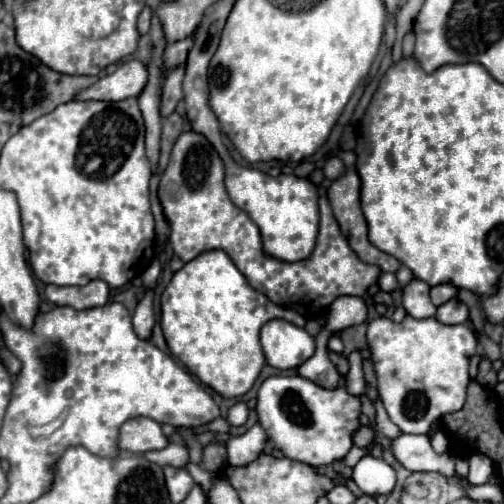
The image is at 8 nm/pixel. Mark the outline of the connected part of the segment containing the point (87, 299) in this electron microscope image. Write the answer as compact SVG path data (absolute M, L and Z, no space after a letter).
M91 280L87 286L53 286L45 288L45 296L57 306L95 308L103 306L109 298L109 286L103 280Z

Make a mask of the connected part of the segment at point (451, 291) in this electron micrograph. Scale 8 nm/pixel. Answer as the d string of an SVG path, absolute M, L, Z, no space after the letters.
M439 284L439 286L431 288L431 302L435 306L441 306L447 300L451 300L455 294L457 294L457 288L453 288L451 284Z

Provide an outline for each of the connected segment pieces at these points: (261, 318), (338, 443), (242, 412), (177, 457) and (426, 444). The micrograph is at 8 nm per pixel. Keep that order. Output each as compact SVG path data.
M221 250L203 252L187 262L173 274L161 294L161 328L171 354L223 398L237 398L251 390L265 364L259 330L275 318L305 326L305 318L299 312L281 308L251 288L239 268Z
M271 376L259 388L257 416L269 440L287 458L309 466L333 466L333 462L343 460L353 448L353 434L361 428L361 398L349 394L343 382L339 382L335 388L323 388L303 376Z
M237 402L228 411L227 421L231 426L241 426L243 425L249 415L249 408L244 402Z
M169 444L167 448L163 448L163 450L157 450L157 452L147 452L147 454L143 454L149 462L153 462L153 464L159 464L159 466L181 466L181 468L185 468L185 464L187 464L187 460L189 460L189 454L187 454L187 450L183 448L183 446L179 446L179 444Z
M401 434L393 440L395 458L411 472L441 472L455 476L455 458L451 454L437 454L429 436Z

